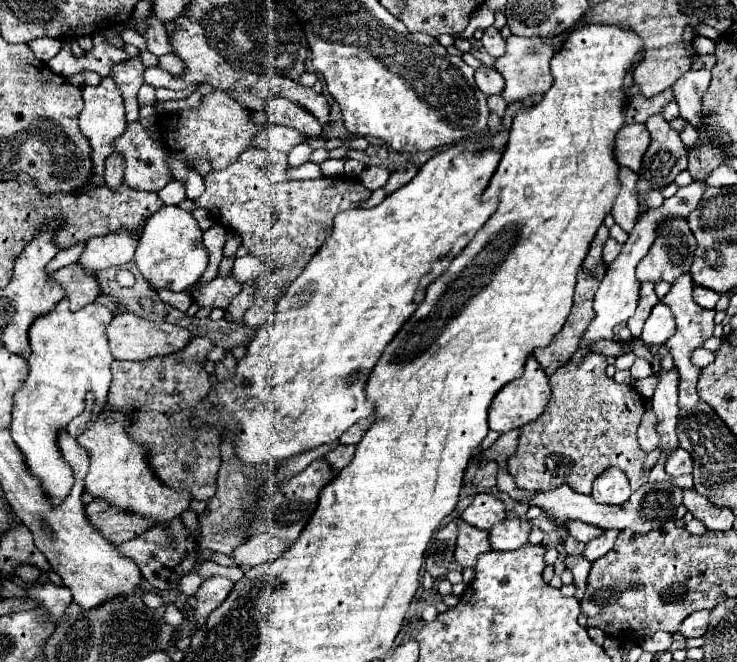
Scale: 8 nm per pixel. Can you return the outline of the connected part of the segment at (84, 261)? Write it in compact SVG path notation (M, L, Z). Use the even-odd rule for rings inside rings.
M121 229L105 237L93 237L77 263L83 265L85 271L93 271L93 275L97 275L101 269L129 263L135 255L137 243L139 235L129 229Z

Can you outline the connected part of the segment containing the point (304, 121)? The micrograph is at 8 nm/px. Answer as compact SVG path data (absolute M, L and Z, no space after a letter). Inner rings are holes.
M285 97L269 99L265 113L269 123L295 127L299 131L305 131L309 137L321 135L321 123L317 123L317 119L313 119L313 115L305 111L305 107L297 107L297 103L293 103L291 99L285 99Z

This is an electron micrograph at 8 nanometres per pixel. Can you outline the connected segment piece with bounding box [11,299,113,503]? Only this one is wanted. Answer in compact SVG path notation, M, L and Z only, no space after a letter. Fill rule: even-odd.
M61 299L53 311L37 317L29 327L31 359L27 359L29 371L23 387L13 395L15 409L11 437L23 451L29 471L41 479L41 485L53 503L61 503L73 485L73 471L57 447L59 429L85 409L87 389L95 393L97 403L107 399L113 361L107 339L107 325L111 319L111 311L99 303L71 311L69 301Z

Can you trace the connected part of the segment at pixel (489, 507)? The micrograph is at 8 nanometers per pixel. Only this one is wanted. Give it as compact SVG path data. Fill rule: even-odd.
M479 493L473 503L465 509L461 519L477 529L489 531L493 525L501 523L505 519L505 505L499 497L491 493Z

